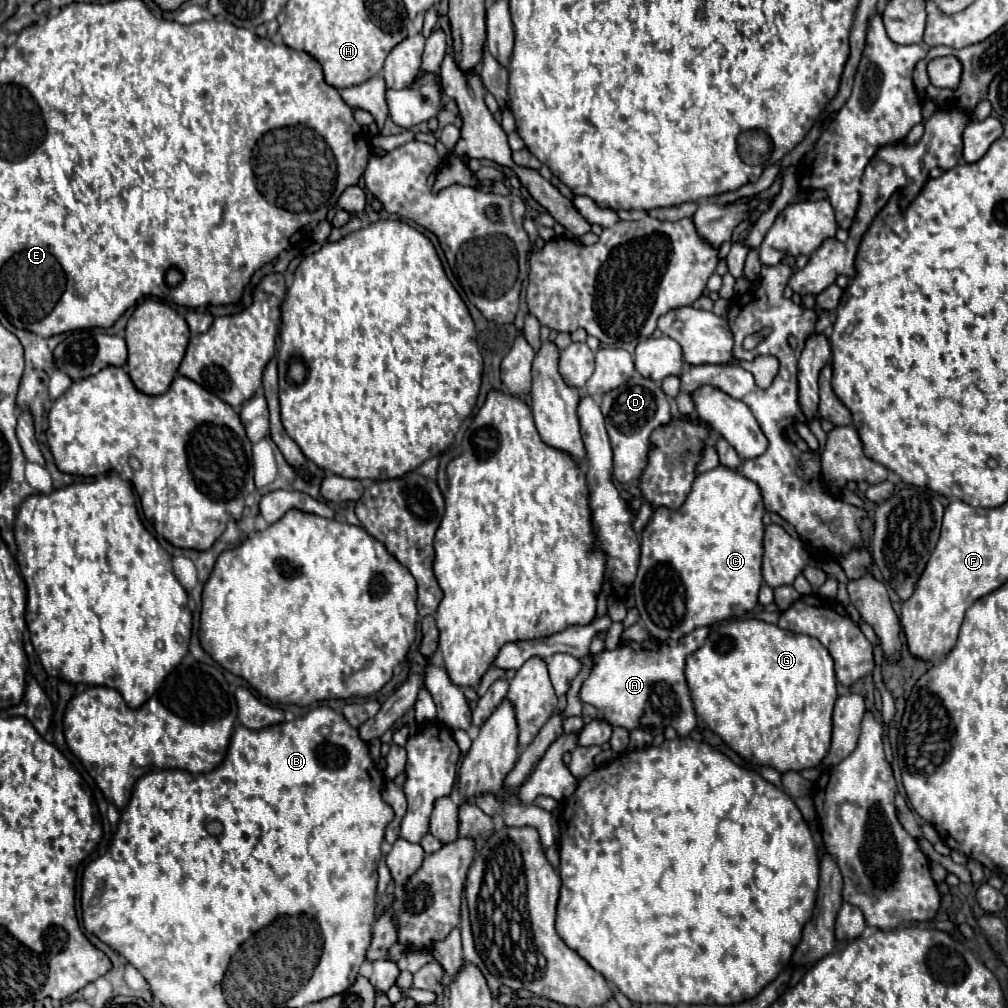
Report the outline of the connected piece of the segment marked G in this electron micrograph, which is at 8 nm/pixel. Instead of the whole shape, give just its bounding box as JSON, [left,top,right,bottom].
[685,619,837,773]

